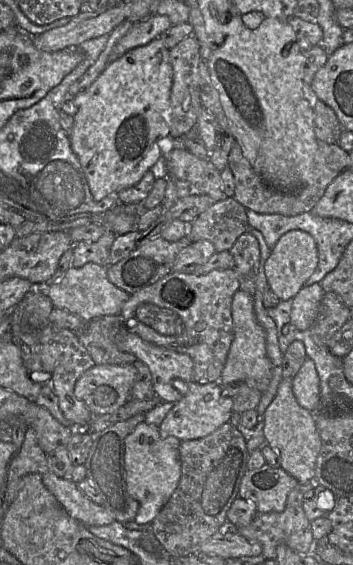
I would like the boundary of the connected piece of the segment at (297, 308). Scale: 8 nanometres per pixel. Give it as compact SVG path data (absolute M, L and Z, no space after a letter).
M314 283L303 286L293 297L290 319L298 330L306 330L313 326L324 293L320 283Z

